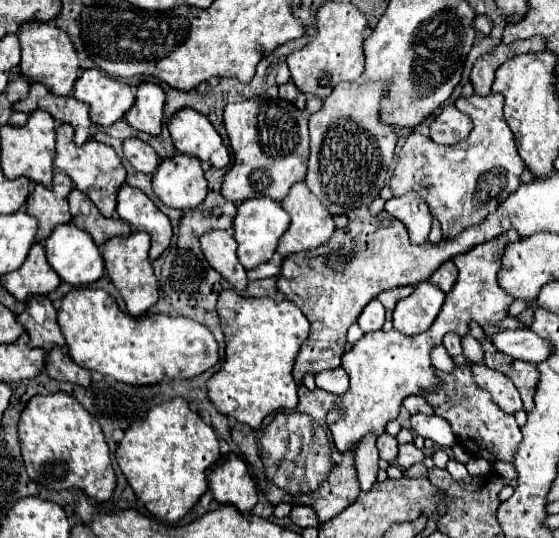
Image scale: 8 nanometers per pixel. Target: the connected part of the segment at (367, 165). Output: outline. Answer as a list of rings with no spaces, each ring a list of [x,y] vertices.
[[[339,83],[323,107],[309,117],[311,153],[305,183],[331,215],[345,215],[351,209],[369,205],[385,185],[397,133],[379,121],[381,97],[381,83]]]

